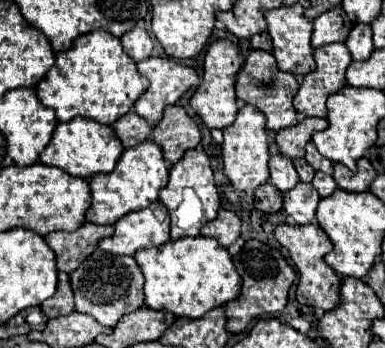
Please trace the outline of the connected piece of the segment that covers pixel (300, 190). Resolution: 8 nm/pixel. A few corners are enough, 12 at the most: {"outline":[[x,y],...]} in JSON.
{"outline":[[299,182],[283,194],[283,210],[297,224],[311,224],[321,196]]}

